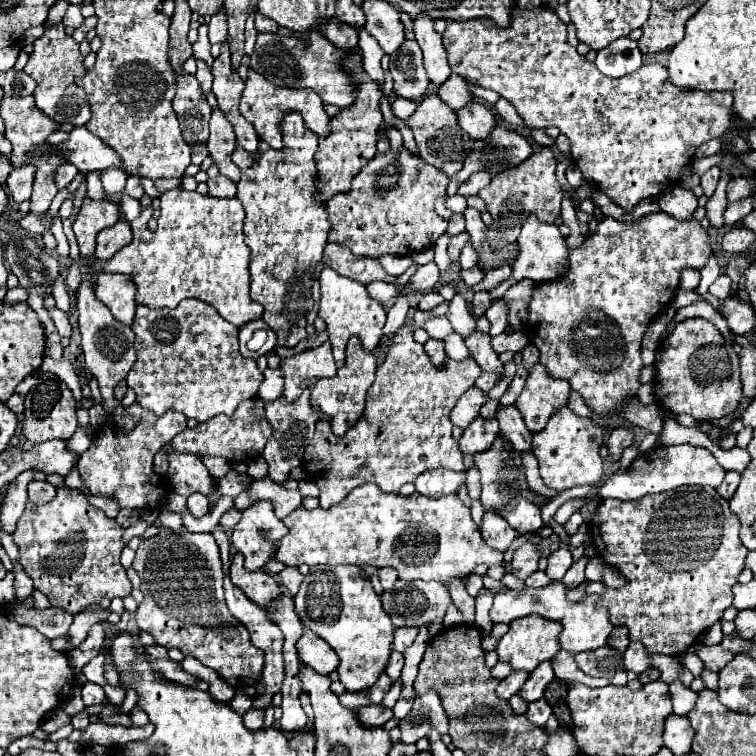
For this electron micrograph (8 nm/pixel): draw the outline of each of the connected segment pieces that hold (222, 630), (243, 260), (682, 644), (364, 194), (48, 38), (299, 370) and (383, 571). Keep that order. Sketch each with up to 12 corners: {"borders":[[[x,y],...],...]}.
{"borders":[[[159,530],[133,568],[159,646],[235,690],[263,652],[225,606],[211,534]],[[183,188],[143,212],[91,274],[119,272],[135,302],[211,304],[241,328],[249,298],[243,204]],[[715,490],[601,500],[589,536],[629,584],[597,608],[649,656],[733,602],[747,548]],[[377,154],[327,202],[327,242],[355,256],[411,256],[447,222],[449,178]],[[63,22],[35,40],[23,70],[37,108],[85,126],[91,110],[75,76],[79,44]],[[331,342],[283,360],[291,404],[337,366]],[[379,568],[377,576],[383,590],[393,588],[397,572],[393,568]]]}

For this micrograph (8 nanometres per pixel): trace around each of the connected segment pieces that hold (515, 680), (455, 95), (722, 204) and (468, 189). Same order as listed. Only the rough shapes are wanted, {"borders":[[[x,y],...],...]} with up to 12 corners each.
{"borders":[[[511,672],[497,686],[497,696],[509,700],[521,690],[527,672]],[[457,74],[437,90],[443,102],[461,110],[473,102],[469,84]],[[721,176],[715,194],[705,210],[713,228],[721,228],[727,208],[725,186],[729,178]],[[475,172],[457,190],[461,196],[477,196],[491,182],[491,172]]]}

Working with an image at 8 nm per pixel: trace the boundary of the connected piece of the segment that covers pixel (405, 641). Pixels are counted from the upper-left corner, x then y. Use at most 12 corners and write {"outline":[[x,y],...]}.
{"outline":[[417,628],[395,630],[393,650],[405,652],[415,642]]}

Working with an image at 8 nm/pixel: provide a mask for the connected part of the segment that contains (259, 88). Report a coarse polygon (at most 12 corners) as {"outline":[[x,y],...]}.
{"outline":[[249,70],[239,110],[259,138],[283,148],[281,122],[299,112],[305,128],[329,134],[331,116],[311,90],[277,88]]}

